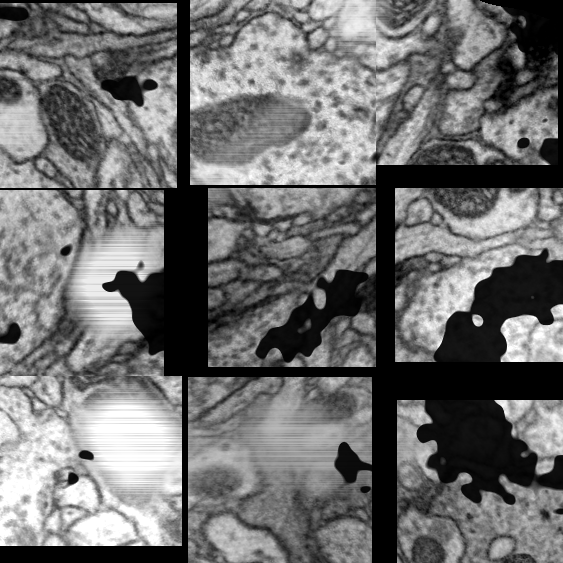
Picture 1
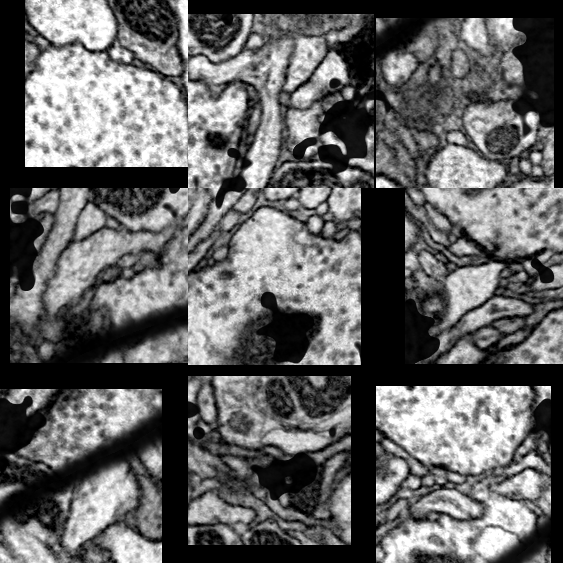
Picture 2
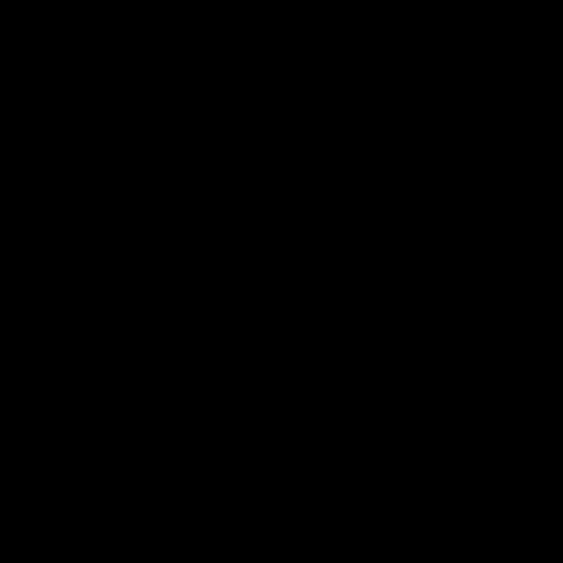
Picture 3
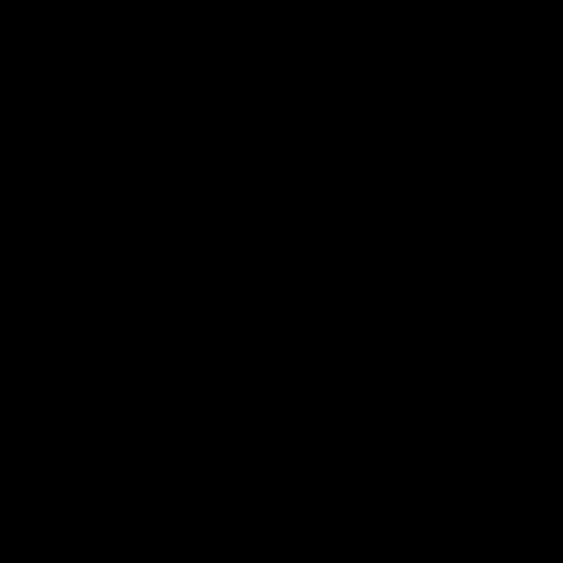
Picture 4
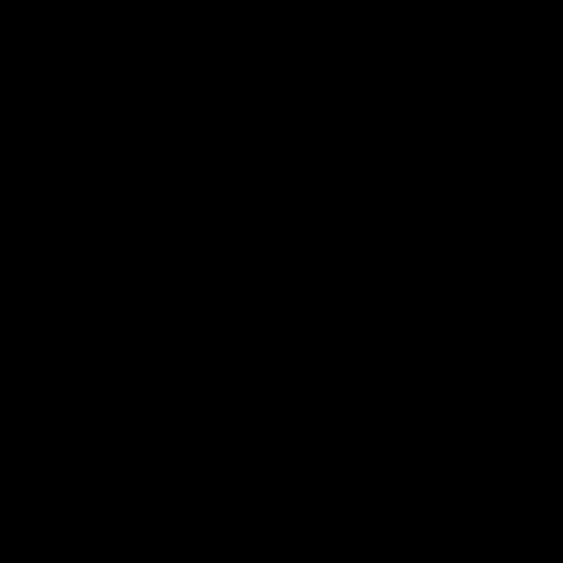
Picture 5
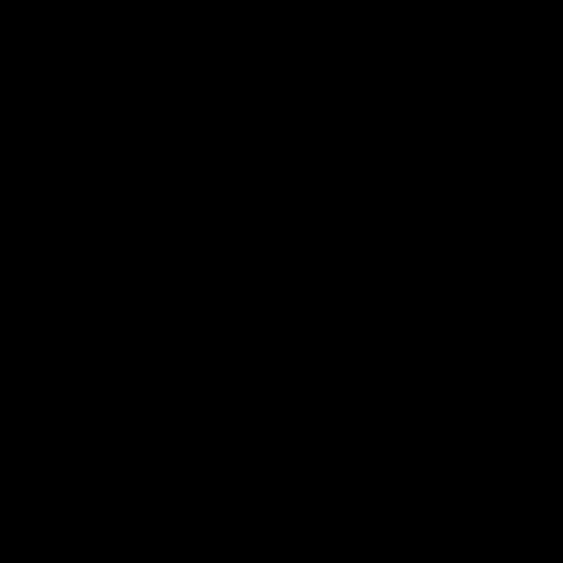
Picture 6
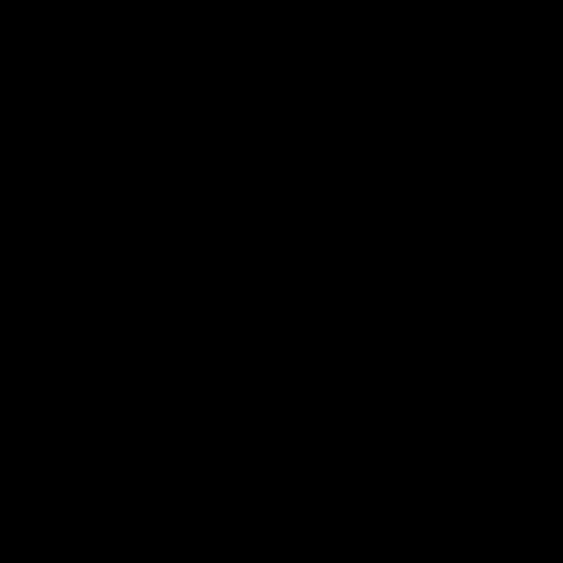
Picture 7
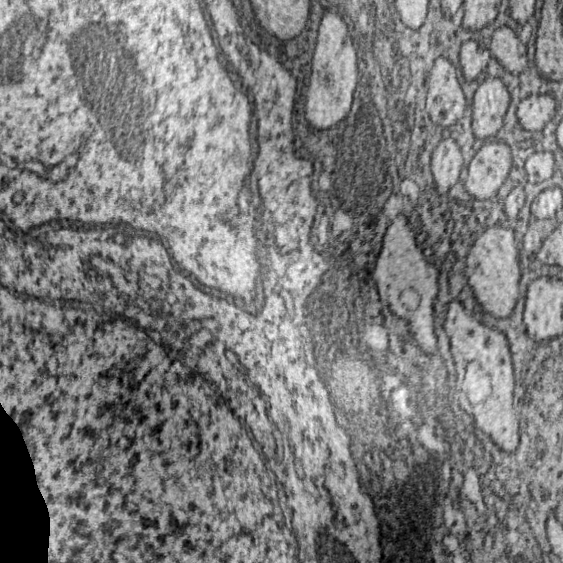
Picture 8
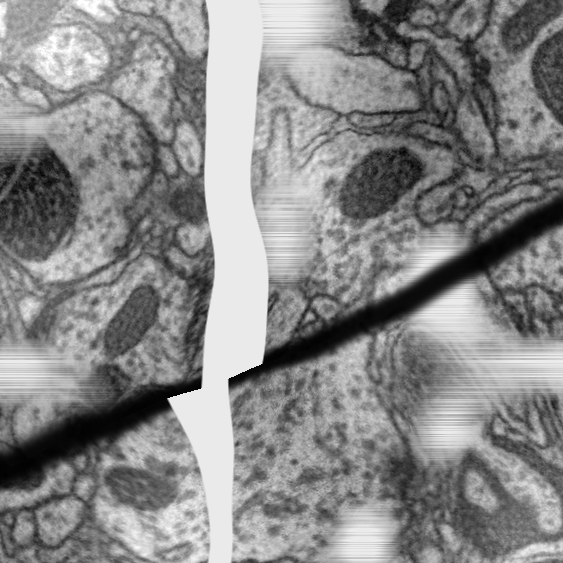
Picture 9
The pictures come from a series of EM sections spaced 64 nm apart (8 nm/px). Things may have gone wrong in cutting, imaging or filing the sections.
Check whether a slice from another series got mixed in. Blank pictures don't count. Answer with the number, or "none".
8

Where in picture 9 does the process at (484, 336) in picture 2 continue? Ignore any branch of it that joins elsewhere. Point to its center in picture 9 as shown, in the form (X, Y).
(326, 309)

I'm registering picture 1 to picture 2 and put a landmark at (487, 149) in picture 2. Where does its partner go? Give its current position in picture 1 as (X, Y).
(411, 560)

